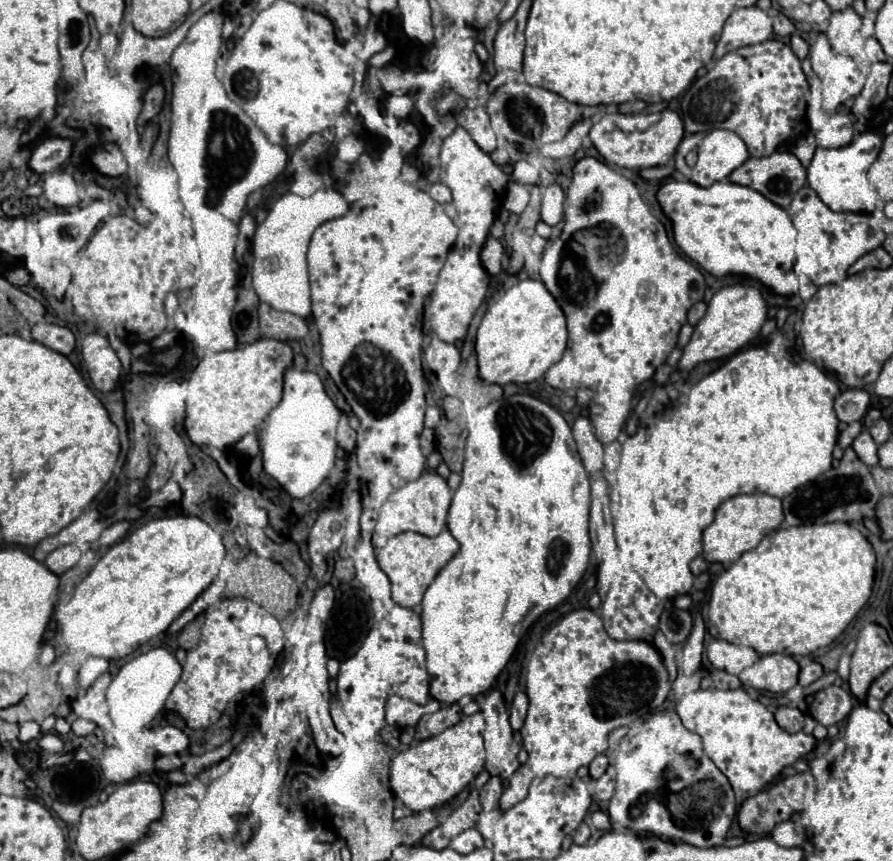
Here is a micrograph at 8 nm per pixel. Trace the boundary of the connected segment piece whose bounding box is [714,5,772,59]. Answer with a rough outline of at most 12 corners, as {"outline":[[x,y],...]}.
{"outline":[[760,7],[736,9],[724,23],[716,59],[762,43],[772,19]]}

